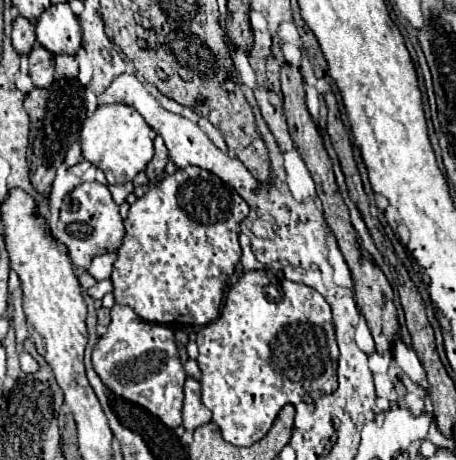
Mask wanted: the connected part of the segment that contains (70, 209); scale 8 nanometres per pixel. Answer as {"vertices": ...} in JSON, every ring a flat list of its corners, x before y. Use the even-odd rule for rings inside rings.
{"vertices":[[96,181,80,183,64,197,60,207,60,221,58,221,58,241,68,249,68,255,74,265,88,269,90,261,96,255,102,255,108,249,116,253,122,245,124,235,126,235,126,229,124,229,118,205,112,201,112,195,106,185]]}

